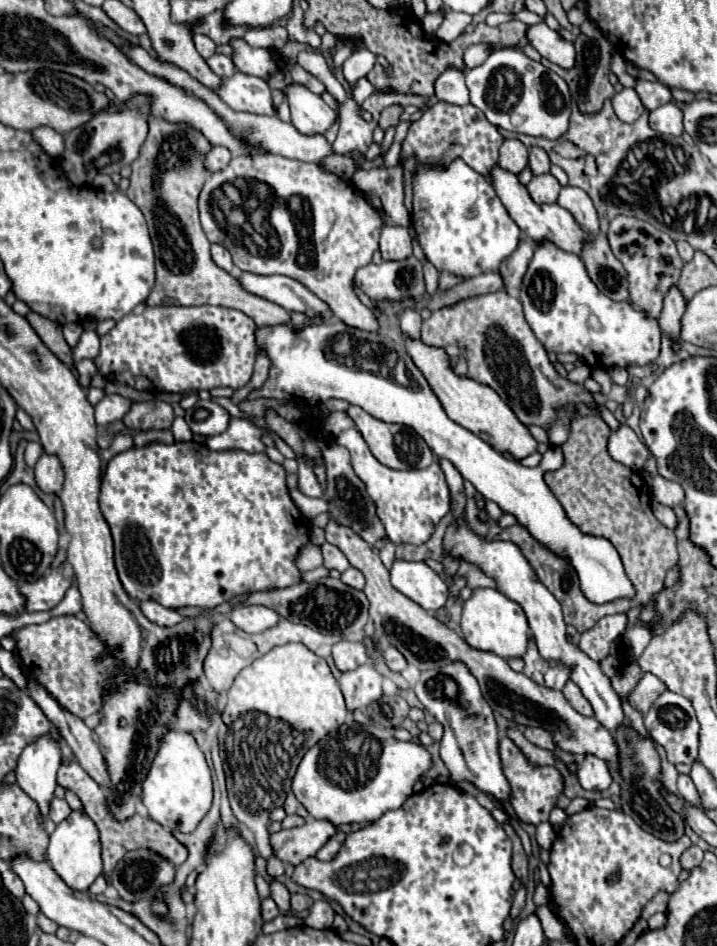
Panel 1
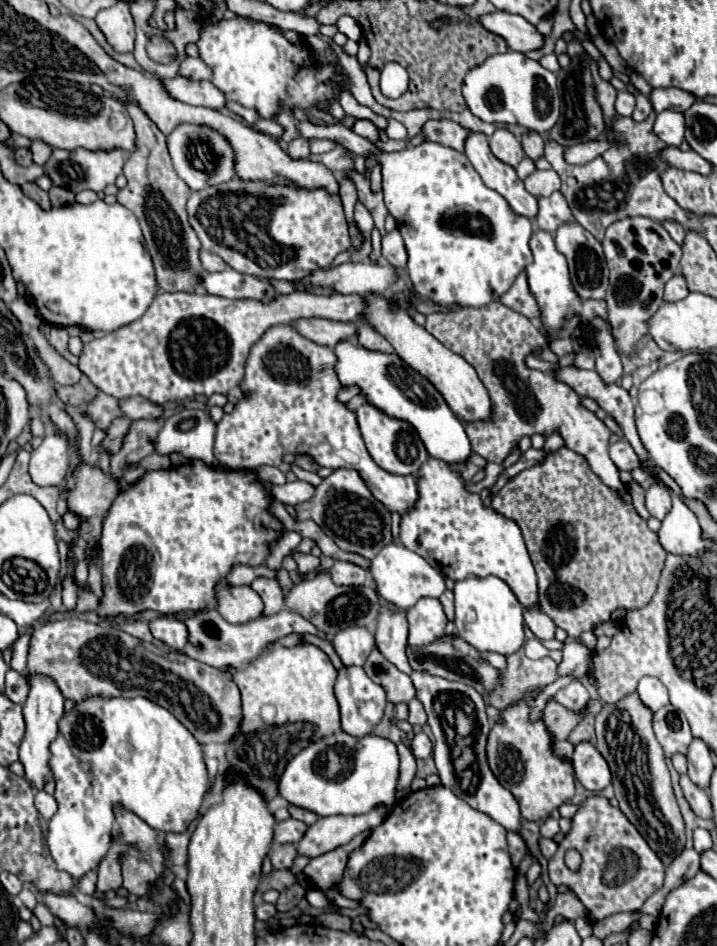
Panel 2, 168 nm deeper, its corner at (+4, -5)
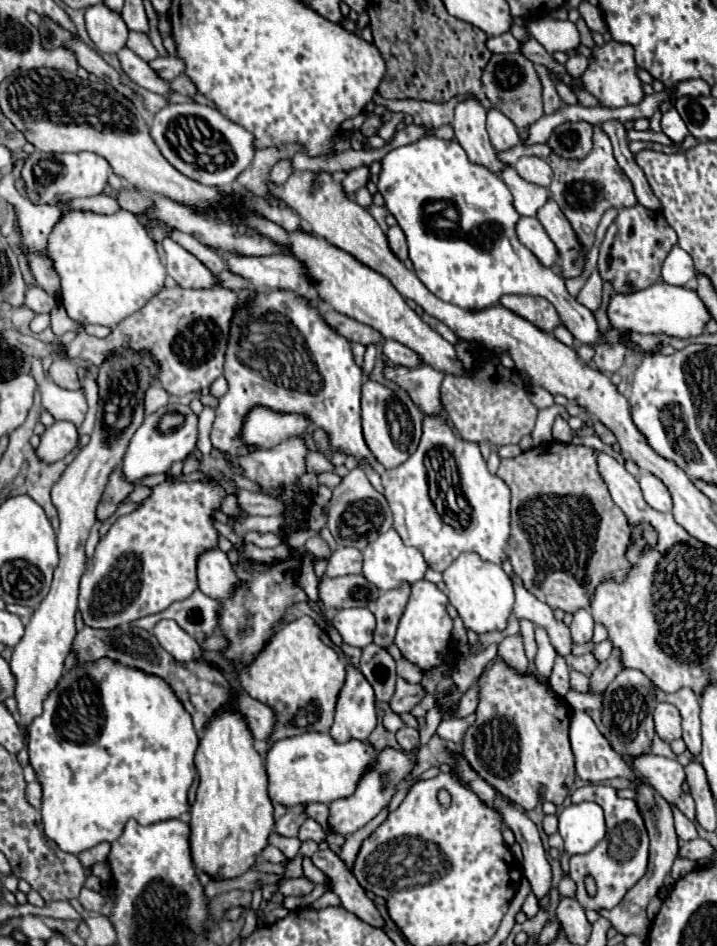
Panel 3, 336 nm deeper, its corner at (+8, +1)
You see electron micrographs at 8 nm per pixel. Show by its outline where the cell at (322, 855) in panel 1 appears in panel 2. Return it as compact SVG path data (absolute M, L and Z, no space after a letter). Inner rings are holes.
M368 831L360 833L358 837L354 837L348 845L342 845L334 851L328 851L320 857L314 857L310 859L310 863L306 865L304 873L312 879L314 885L318 885L320 889L328 891L336 891L336 887L340 885L342 881L342 875L344 875L344 869L346 869L346 863L348 863L348 857L354 849L358 849L366 839L368 839Z

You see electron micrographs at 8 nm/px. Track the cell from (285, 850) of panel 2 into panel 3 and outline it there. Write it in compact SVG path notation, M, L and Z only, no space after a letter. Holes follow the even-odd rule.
M298 805L294 809L288 809L288 813L276 821L276 835L282 837L298 837L298 829L304 823L306 815L304 815L304 805Z

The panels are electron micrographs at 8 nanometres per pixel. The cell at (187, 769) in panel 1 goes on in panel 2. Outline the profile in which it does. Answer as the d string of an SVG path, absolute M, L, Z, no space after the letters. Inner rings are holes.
M86 697L80 703L74 703L74 707L70 711L66 711L62 715L62 719L58 721L58 737L50 743L50 771L52 771L52 779L56 783L54 789L54 799L58 801L58 811L56 815L50 819L48 823L48 847L52 851L54 863L60 871L70 873L76 879L82 879L84 873L88 873L90 869L96 869L98 863L104 859L104 855L108 853L112 839L114 839L114 807L124 807L126 811L136 813L142 821L146 821L152 829L164 831L164 833L182 833L188 829L188 825L194 821L194 817L198 817L204 793L208 791L208 771L202 759L202 747L200 743L194 739L194 735L164 707L156 705L154 701L146 699L146 697L132 697L132 699L122 699L122 697Z

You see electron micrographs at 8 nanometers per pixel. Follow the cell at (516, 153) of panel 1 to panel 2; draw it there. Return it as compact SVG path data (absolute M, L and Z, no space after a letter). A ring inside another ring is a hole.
M504 127L496 129L494 135L490 137L490 149L500 161L504 161L504 163L508 163L512 167L516 167L524 157L520 141Z

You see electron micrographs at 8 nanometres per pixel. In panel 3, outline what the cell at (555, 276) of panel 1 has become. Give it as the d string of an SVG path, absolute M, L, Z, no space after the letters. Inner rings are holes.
M522 217L516 225L518 231L518 239L522 245L526 245L538 259L540 263L544 263L544 267L552 269L558 261L558 251L556 245L552 243L552 239L548 237L548 233L544 231L542 223L534 217Z

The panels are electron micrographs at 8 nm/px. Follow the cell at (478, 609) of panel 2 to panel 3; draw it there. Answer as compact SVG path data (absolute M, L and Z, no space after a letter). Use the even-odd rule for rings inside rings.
M462 553L442 575L446 595L456 607L466 629L486 635L490 631L504 631L508 627L508 617L512 615L514 607L514 587L502 567L482 561L476 553Z

